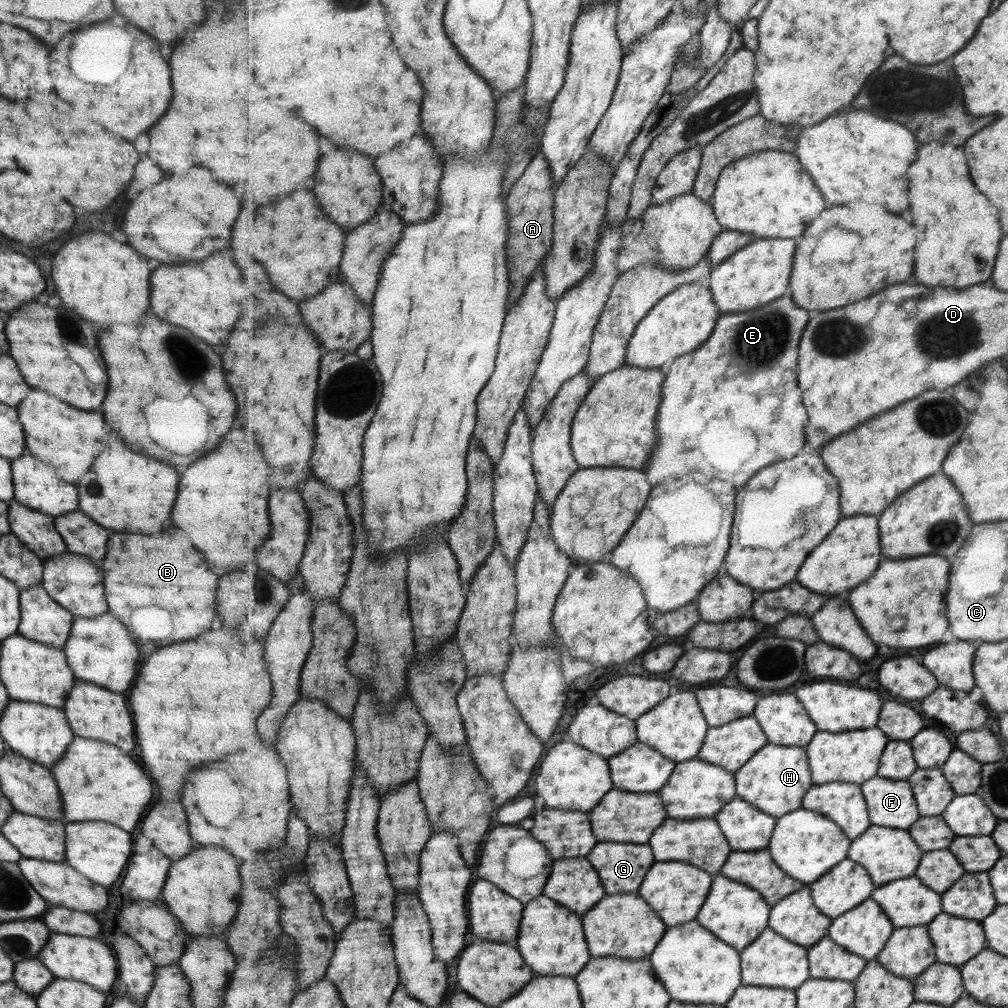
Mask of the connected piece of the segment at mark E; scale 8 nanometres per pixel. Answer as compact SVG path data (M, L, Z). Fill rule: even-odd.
M785 296L783 300L775 300L775 304L762 305L743 314L721 316L699 352L675 359L673 370L665 380L663 404L659 408L661 442L647 468L651 484L677 480L690 473L693 476L701 474L701 482L707 474L709 478L729 480L735 488L743 488L761 468L795 458L803 450L815 452L813 448L807 448L805 426L809 422L809 412L799 388L799 344L807 324L809 312L795 306L795 302Z

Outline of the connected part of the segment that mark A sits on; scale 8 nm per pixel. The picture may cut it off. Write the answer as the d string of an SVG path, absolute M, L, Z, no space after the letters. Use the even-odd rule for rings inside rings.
M539 150L526 168L523 176L514 184L507 194L506 203L510 211L510 235L507 239L507 250L510 267L510 296L508 311L513 308L525 294L534 273L544 264L546 256L551 252L554 239L554 206L555 192L553 169L551 162Z

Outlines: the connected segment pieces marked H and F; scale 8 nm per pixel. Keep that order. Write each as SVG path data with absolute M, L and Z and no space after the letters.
M767 743L756 752L743 768L734 773L737 780L738 796L755 804L771 816L785 816L803 806L803 798L814 784L811 774L810 757L806 747Z
M874 776L862 784L873 825L908 830L922 817L908 779Z

